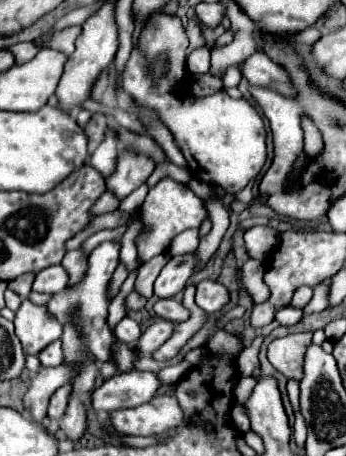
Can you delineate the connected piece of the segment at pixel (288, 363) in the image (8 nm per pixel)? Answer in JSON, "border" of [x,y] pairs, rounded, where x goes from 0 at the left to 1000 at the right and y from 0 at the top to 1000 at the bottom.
{"border":[[[864,730],[864,735],[829,735],[812,743],[789,743],[777,757],[777,792],[801,814],[818,822],[870,836],[876,827],[876,774],[887,765],[887,752],[899,752],[899,730]]]}

